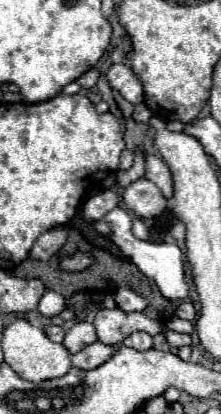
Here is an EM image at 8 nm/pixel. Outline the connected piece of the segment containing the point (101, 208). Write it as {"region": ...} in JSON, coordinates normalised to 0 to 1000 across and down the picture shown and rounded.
{"region":[[[457,459],[385,483],[376,522],[385,531],[457,531],[529,493],[538,493],[538,473],[511,459]]]}

